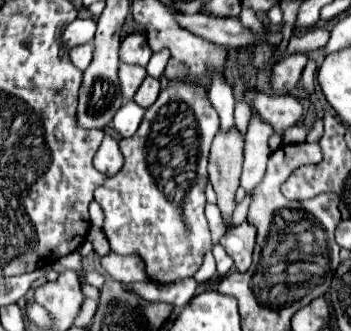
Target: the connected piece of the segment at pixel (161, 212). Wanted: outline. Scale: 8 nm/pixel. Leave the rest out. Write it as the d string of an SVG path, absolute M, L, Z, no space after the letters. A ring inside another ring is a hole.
M170 84L166 86L158 100L146 110L142 126L130 138L120 140L120 150L124 154L122 170L108 178L94 194L94 200L104 210L104 234L110 242L110 248L118 254L136 252L146 264L146 276L158 284L172 284L176 280L192 278L202 258L212 250L212 236L208 220L204 216L206 196L204 188L208 182L206 164L210 154L210 144L218 130L218 114L206 100L206 94L198 86Z

